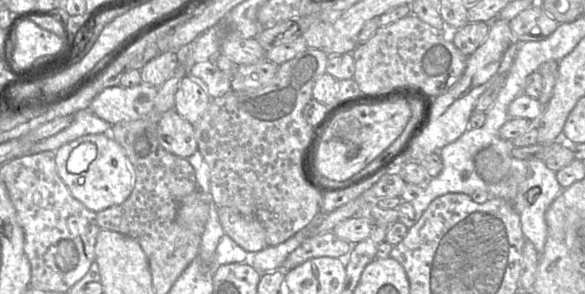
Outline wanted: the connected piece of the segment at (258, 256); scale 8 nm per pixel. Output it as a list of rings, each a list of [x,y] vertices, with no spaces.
[[[308,225],[291,238],[276,246],[267,246],[258,252],[248,252],[247,264],[251,265],[259,272],[271,271],[282,266],[287,256],[295,250],[307,237],[312,235],[312,225]]]

